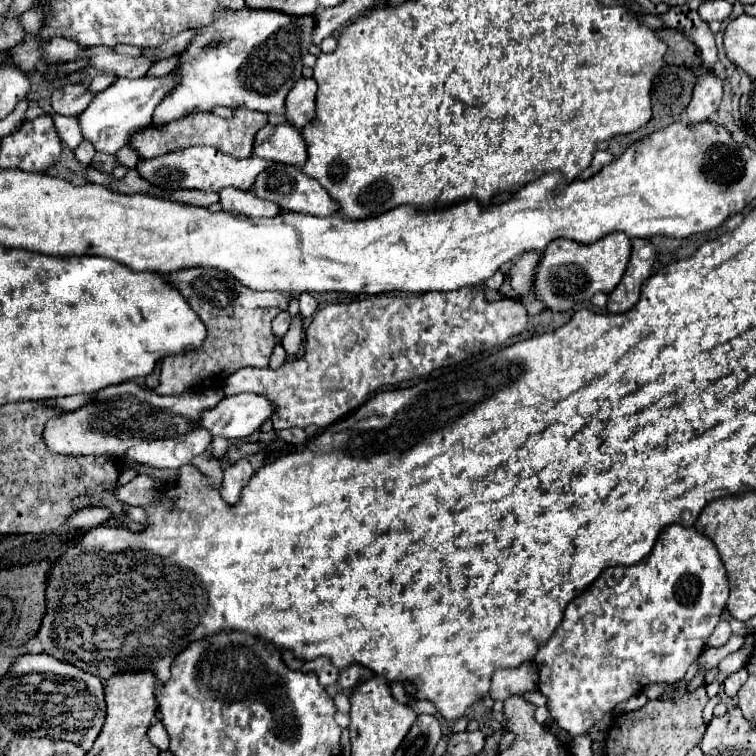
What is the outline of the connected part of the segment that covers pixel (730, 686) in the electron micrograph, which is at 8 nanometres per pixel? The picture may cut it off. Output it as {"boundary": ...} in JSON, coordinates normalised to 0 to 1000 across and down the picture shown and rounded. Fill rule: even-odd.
{"boundary":[[[979,885],[979,888],[968,890],[968,893],[958,901],[958,914],[960,914],[960,919],[971,922],[971,919],[979,914],[979,909],[984,906],[987,898],[989,898],[989,888],[987,888],[987,885]]]}

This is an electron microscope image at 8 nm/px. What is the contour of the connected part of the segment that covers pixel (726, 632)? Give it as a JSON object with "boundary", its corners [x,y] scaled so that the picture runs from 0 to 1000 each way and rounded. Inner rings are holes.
{"boundary":[[[955,819],[955,821],[947,827],[944,837],[939,840],[937,856],[955,856],[955,853],[966,845],[966,840],[968,840],[968,835],[966,835],[966,824],[963,824],[960,819]]]}

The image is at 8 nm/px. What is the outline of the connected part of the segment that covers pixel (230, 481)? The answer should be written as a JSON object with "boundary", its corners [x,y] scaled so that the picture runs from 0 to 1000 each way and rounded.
{"boundary":[[[317,607],[307,618],[302,618],[296,623],[296,636],[294,636],[294,647],[291,647],[294,660],[302,668],[310,668],[317,660],[317,652],[333,628],[336,628],[336,620],[328,607]]]}

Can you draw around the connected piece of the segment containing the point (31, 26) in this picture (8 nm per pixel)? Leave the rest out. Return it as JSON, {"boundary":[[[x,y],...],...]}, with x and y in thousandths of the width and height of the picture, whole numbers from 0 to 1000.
{"boundary":[[[40,12],[40,15],[34,15],[34,17],[29,17],[26,20],[26,36],[32,38],[32,41],[37,41],[37,44],[50,44],[50,38],[53,38],[53,28],[58,28],[58,22],[53,22],[53,15],[48,15],[48,12]]]}

